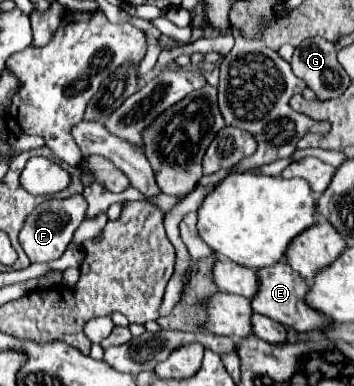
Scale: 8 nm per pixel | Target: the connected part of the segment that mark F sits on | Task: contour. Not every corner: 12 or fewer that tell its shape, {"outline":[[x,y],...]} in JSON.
{"outline":[[81,193],[45,199],[23,223],[31,263],[59,259],[85,219]]}

